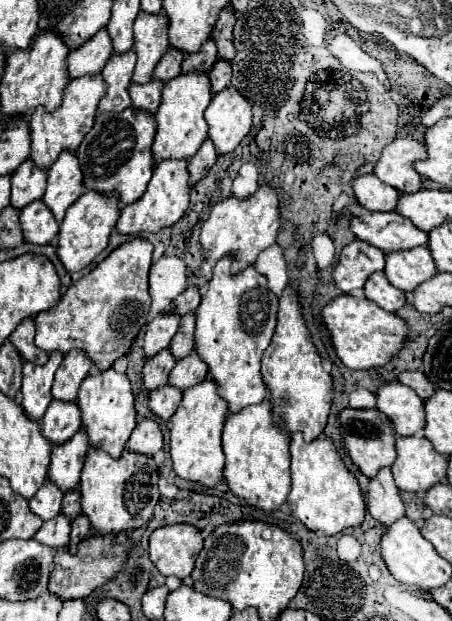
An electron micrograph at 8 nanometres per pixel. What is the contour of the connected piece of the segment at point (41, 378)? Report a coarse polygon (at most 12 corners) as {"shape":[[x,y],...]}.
{"shape":[[61,352],[47,364],[23,362],[21,406],[43,418]]}

